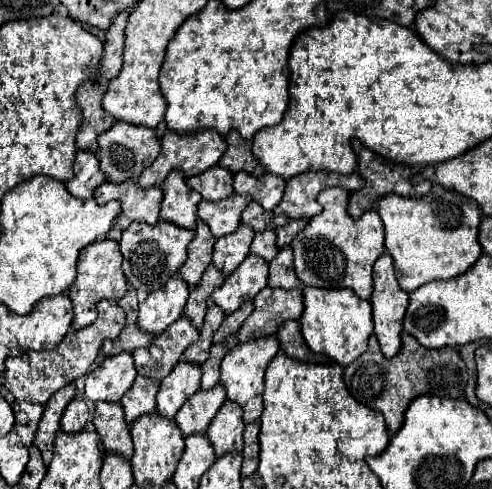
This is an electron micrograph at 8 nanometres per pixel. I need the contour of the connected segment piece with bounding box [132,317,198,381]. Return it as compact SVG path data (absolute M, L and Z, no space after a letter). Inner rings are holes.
M180 317L158 335L148 349L136 349L136 353L132 353L136 371L156 381L164 379L180 361L184 349L194 341L198 341L198 329L194 329L186 317Z

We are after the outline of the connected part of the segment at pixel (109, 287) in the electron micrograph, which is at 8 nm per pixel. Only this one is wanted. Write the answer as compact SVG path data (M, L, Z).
M104 239L104 241L96 241L96 243L90 243L88 247L84 247L78 257L78 277L72 283L72 287L68 289L68 297L74 305L72 329L78 331L96 319L98 301L102 301L102 299L118 301L124 297L124 293L126 293L126 277L122 273L122 253L118 249L118 243Z

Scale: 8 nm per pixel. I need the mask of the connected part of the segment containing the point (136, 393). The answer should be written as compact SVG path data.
M140 375L136 377L134 385L126 391L126 395L120 401L128 425L132 425L136 417L156 411L156 393L158 393L156 381L148 381L146 377Z

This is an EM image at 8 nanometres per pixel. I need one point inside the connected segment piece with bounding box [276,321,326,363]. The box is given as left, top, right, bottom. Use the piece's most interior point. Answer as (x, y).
(292, 343)

